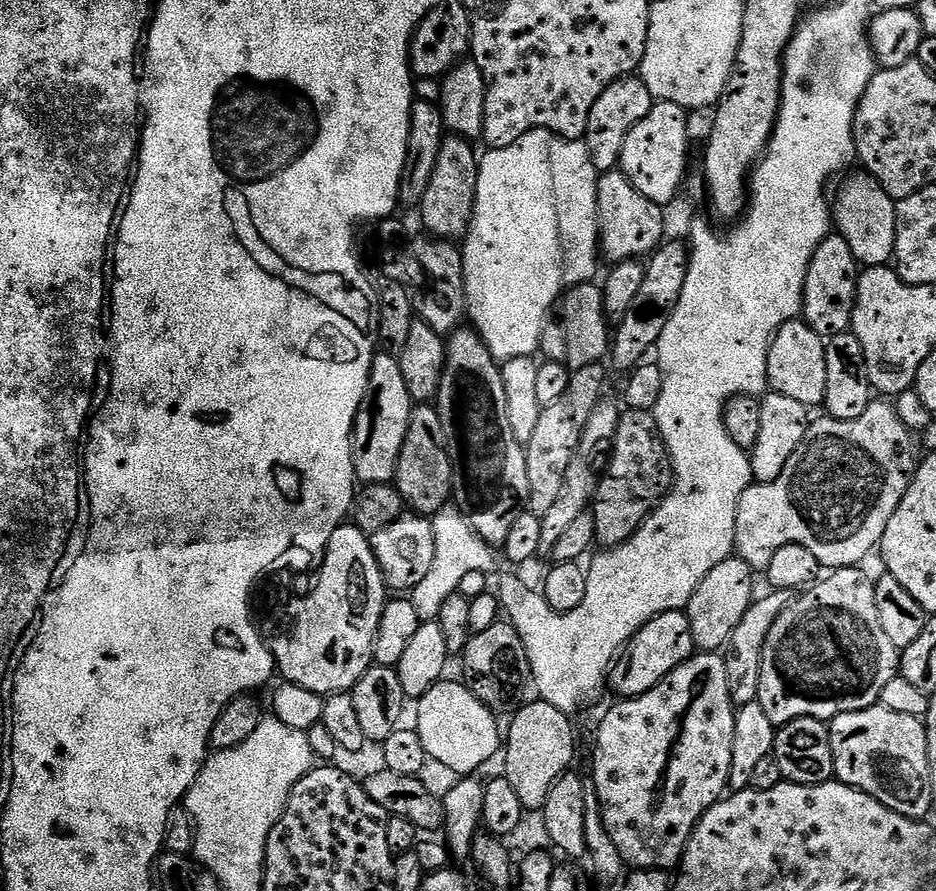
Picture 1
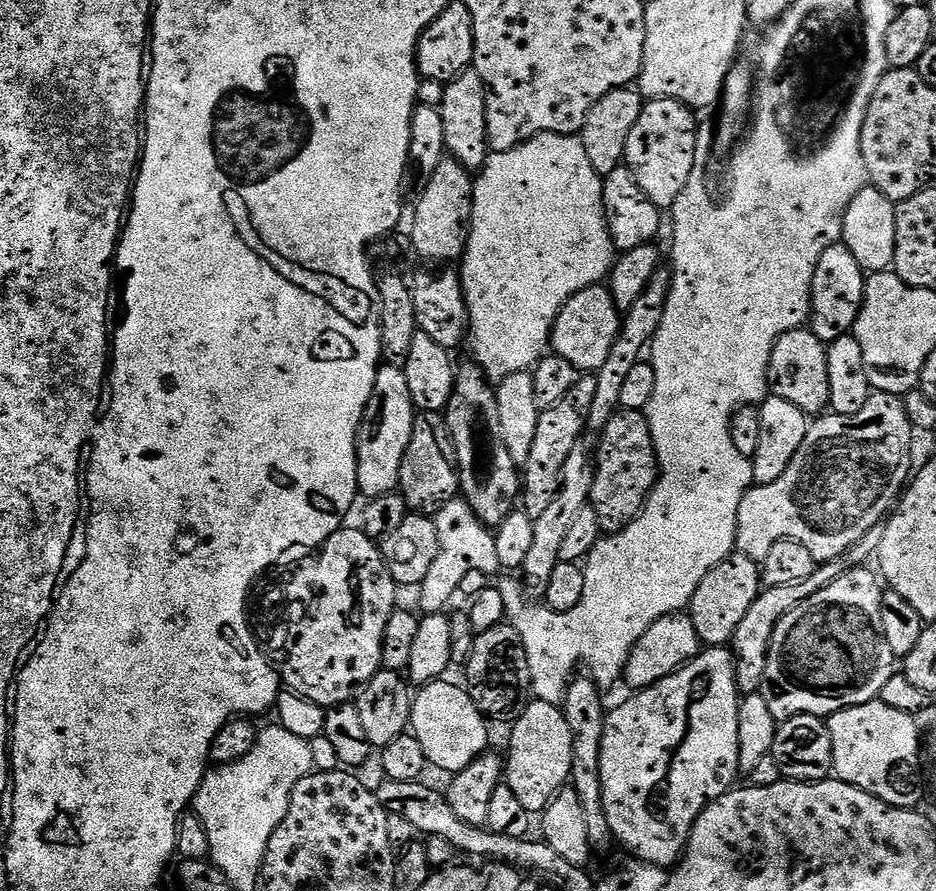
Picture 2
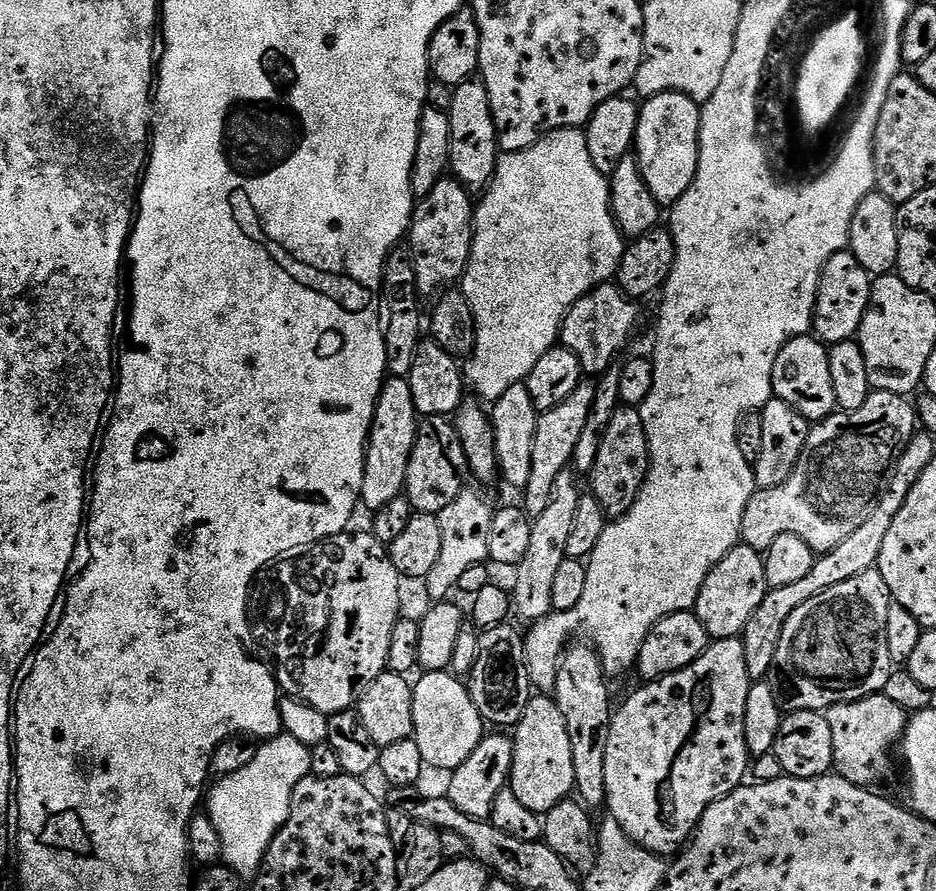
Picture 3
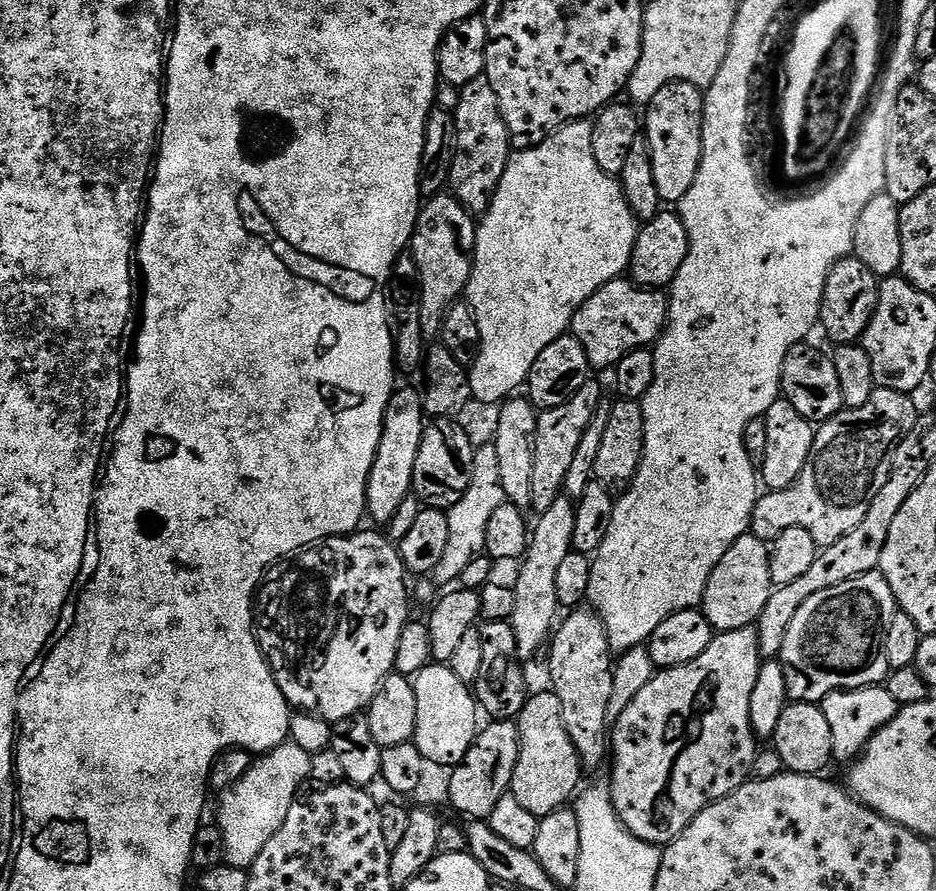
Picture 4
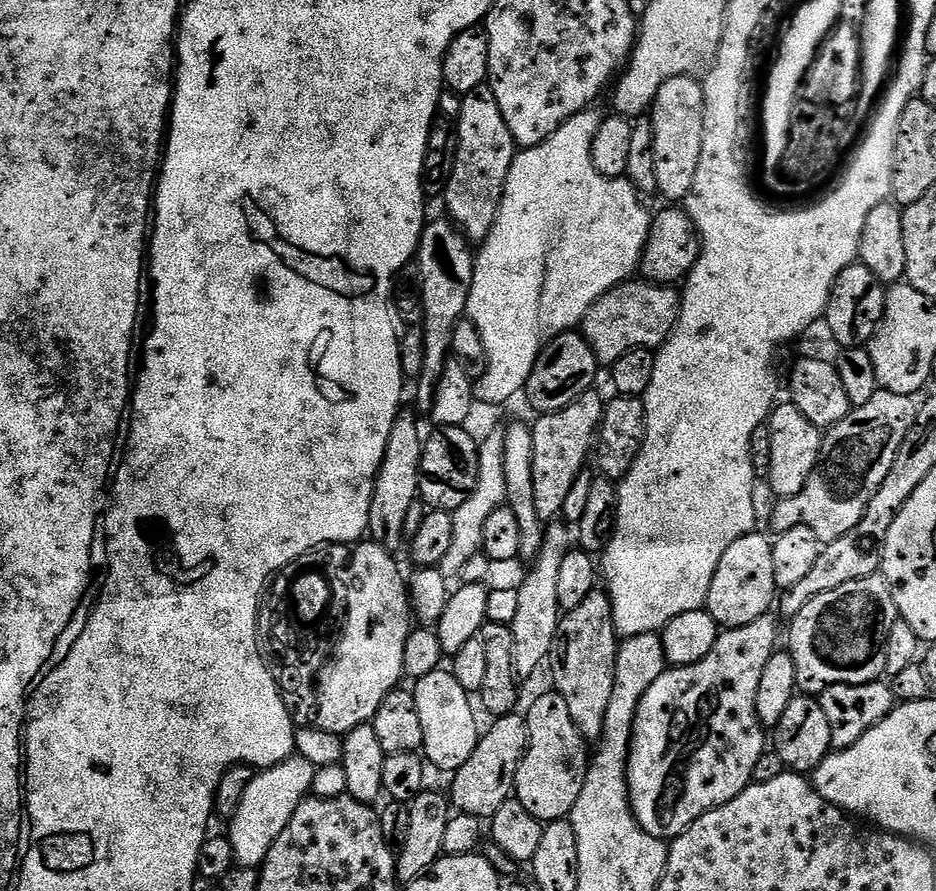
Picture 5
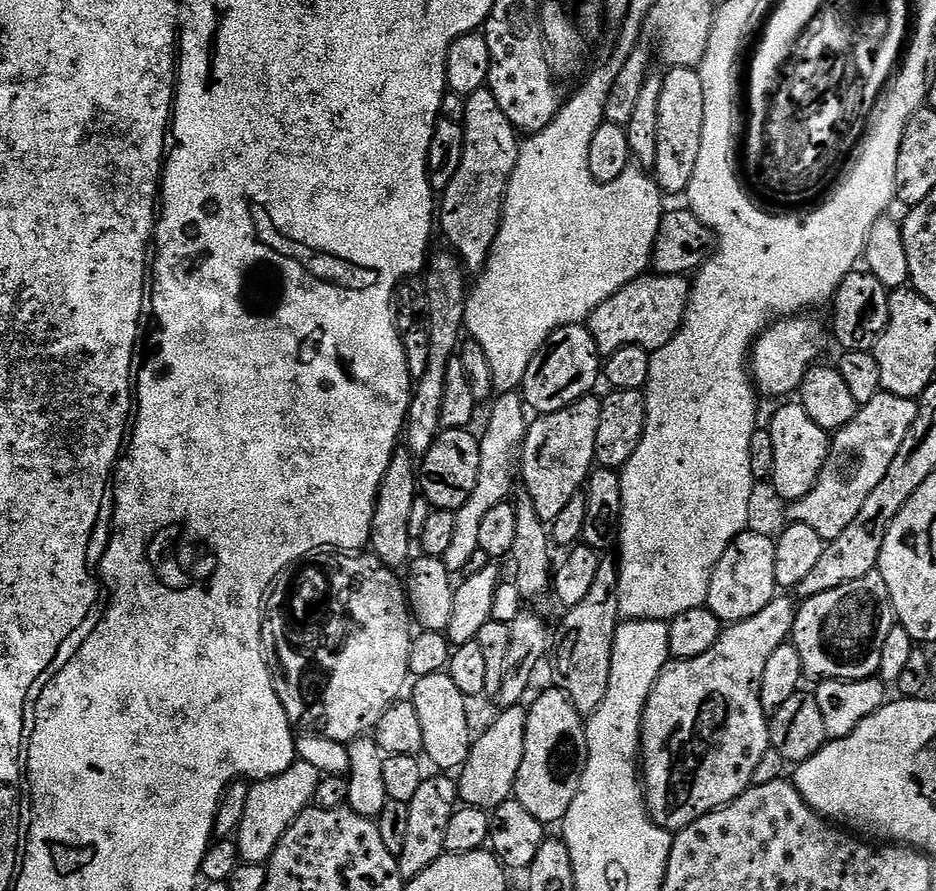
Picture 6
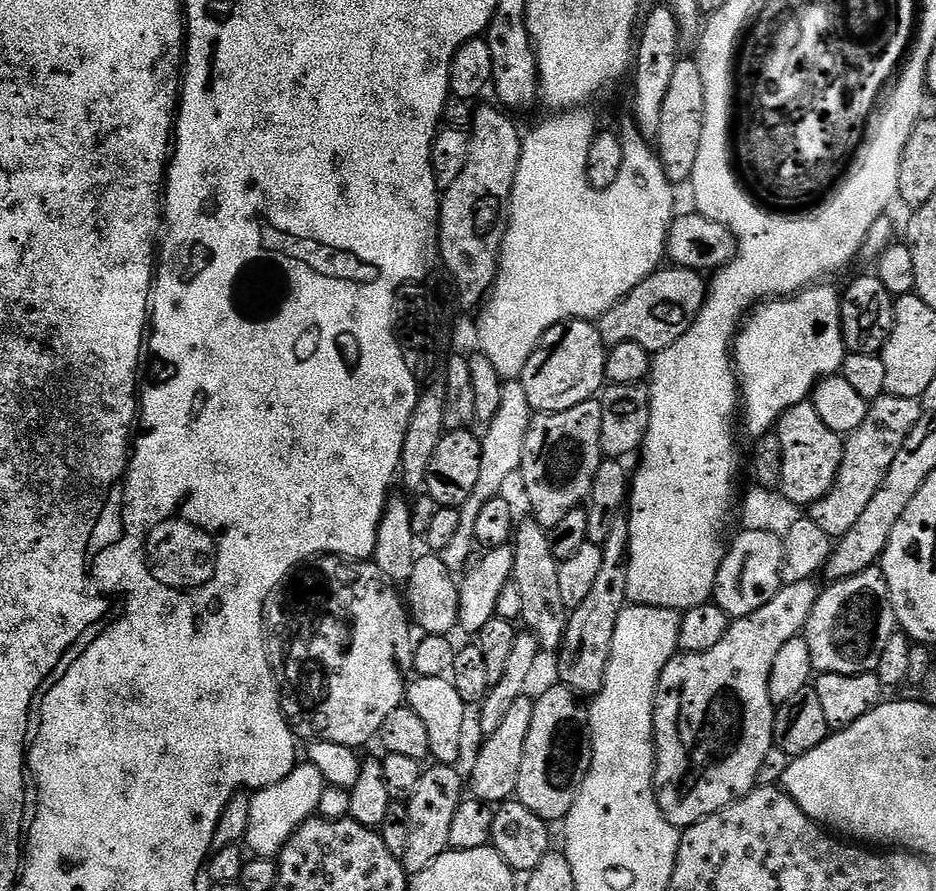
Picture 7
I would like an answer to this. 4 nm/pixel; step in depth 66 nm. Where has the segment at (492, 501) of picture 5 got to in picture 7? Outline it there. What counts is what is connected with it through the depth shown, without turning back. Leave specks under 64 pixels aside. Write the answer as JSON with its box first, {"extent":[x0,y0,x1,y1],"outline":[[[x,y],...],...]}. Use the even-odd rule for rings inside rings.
{"extent":[438,379,534,574],"outline":[[[519,379],[507,381],[502,390],[502,406],[498,406],[498,414],[491,423],[486,426],[488,433],[483,433],[480,445],[482,446],[482,470],[478,473],[478,482],[474,485],[474,494],[460,508],[460,525],[453,540],[446,546],[446,550],[438,553],[440,561],[445,564],[453,574],[459,573],[459,568],[473,559],[474,549],[474,522],[482,511],[482,506],[490,502],[495,496],[501,495],[512,475],[521,471],[524,463],[524,447],[526,446],[526,434],[530,430],[534,413],[530,402],[526,399],[526,390]]]}

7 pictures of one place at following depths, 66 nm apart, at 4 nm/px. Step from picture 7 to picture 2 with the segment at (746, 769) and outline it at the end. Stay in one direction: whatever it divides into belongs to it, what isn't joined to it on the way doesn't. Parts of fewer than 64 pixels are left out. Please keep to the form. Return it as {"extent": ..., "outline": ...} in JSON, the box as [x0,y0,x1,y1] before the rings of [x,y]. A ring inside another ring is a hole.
{"extent":[602,646,742,869],"outline":[[[708,646],[674,674],[662,678],[654,686],[639,689],[629,700],[622,701],[613,712],[611,709],[605,715],[602,734],[602,802],[605,803],[606,820],[609,822],[613,837],[622,847],[629,848],[635,859],[642,860],[645,864],[657,864],[663,869],[675,865],[684,855],[684,849],[688,847],[688,840],[692,837],[692,827],[696,825],[696,819],[711,801],[724,796],[737,783],[736,776],[741,775],[738,758],[738,710],[741,699],[742,693],[736,685],[736,657],[727,647]]]}

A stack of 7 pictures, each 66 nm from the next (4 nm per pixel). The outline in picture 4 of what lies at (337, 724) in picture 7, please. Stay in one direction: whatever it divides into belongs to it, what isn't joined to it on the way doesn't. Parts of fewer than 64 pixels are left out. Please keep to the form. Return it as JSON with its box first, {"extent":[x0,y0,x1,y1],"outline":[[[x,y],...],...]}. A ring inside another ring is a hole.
{"extent":[316,530,410,722],"outline":[[[357,530],[346,536],[332,537],[332,548],[338,561],[336,589],[340,596],[344,596],[344,624],[340,624],[340,636],[336,636],[336,644],[332,644],[332,656],[328,656],[324,672],[316,676],[316,701],[320,704],[320,716],[329,722],[361,715],[367,709],[374,694],[378,694],[382,682],[393,675],[398,638],[402,638],[402,630],[410,622],[410,584],[404,581],[406,573],[399,547],[383,531],[364,531]]]}

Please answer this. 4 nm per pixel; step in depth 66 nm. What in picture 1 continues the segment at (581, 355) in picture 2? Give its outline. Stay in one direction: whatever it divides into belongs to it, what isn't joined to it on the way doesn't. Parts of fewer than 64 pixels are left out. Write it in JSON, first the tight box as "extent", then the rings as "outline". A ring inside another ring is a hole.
{"extent":[540,283,610,370],"outline":[[[599,283],[576,284],[557,300],[556,306],[552,309],[548,322],[544,326],[544,333],[540,339],[540,352],[547,359],[573,370],[585,368],[591,364],[600,364],[603,361],[603,356],[605,359],[609,355],[610,321],[606,313],[604,313],[604,289]]]}

